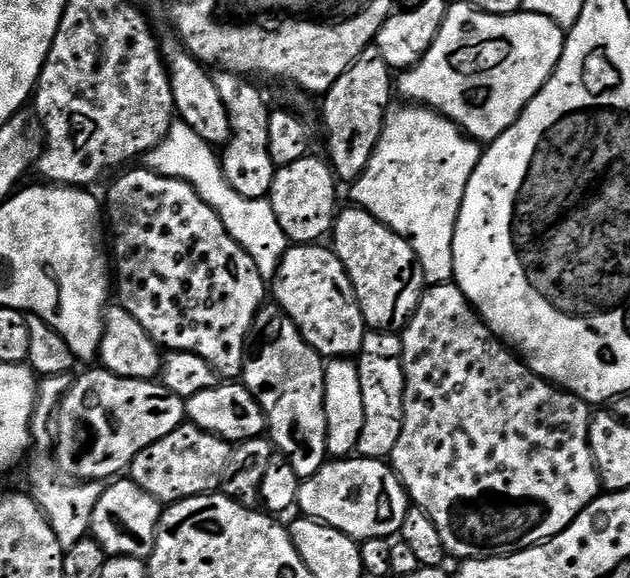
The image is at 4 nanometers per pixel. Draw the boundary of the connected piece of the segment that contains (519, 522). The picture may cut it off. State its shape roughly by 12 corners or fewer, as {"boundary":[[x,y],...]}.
{"boundary":[[456,283],[401,335],[391,456],[450,556],[602,494],[590,404]]}

